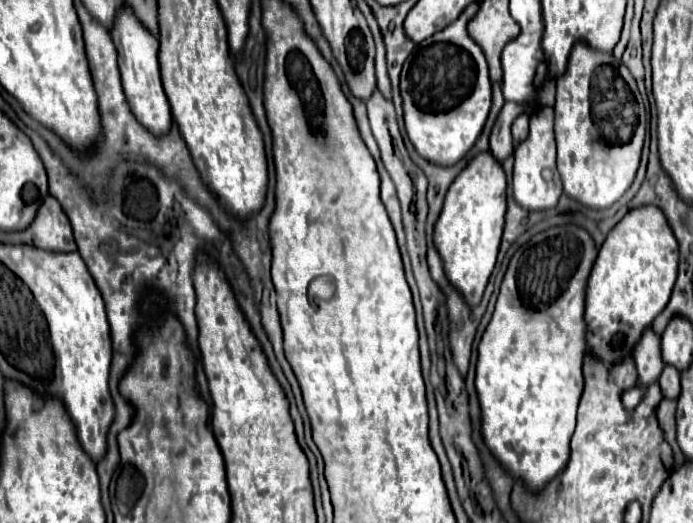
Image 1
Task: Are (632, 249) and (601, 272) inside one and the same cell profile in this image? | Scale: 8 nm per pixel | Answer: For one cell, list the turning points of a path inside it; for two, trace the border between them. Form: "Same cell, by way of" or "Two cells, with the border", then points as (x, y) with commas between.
Same cell, by way of (609, 251)

